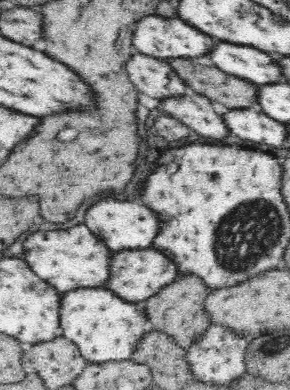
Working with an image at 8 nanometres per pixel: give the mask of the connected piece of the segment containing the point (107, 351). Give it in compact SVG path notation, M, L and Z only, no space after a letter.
M78 288L74 292L64 294L62 300L60 300L60 328L62 328L62 336L72 340L80 348L80 354L84 356L86 362L128 360L132 356L136 344L144 336L144 330L142 330L144 322L146 322L144 312L138 310L134 304L128 304L128 302L120 300L112 290L104 290L104 288Z

